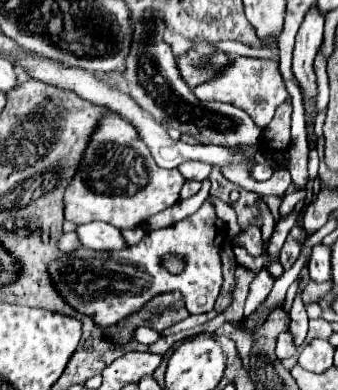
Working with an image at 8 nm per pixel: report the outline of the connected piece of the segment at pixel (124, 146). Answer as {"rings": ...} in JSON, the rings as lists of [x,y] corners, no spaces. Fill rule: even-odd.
{"rings":[[[105,115],[91,133],[81,165],[65,189],[65,219],[75,225],[103,221],[117,229],[135,229],[147,217],[177,203],[183,183],[185,179],[177,169],[157,167],[129,121]]]}

